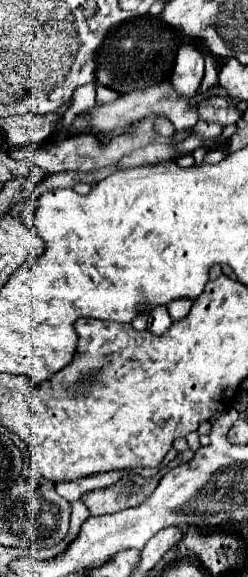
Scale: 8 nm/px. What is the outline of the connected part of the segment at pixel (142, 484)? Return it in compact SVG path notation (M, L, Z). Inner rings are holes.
M191 449L181 451L167 467L163 467L153 477L141 477L141 475L131 473L129 477L123 477L117 485L111 485L109 489L95 489L93 493L85 493L85 497L81 497L81 501L89 507L91 515L107 515L107 513L125 511L129 507L137 507L159 485L159 477L163 477L173 467L189 463L191 459L193 459Z

